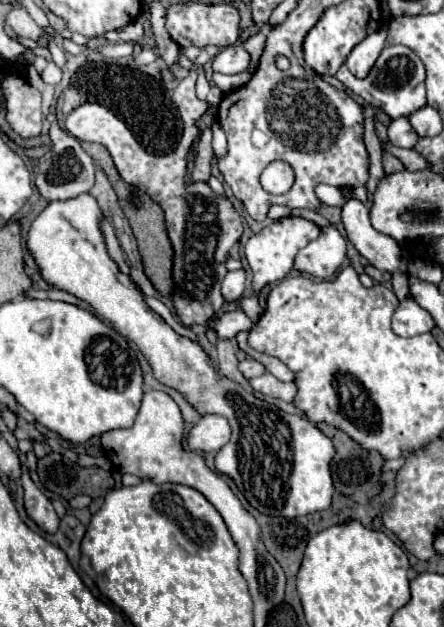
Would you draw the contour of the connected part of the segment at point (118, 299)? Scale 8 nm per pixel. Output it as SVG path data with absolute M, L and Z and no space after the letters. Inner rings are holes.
M90 193L48 203L28 231L28 249L32 251L44 281L90 303L100 319L108 321L146 355L154 377L160 383L182 391L200 413L216 413L230 421L232 439L218 451L216 469L236 481L252 507L266 515L282 517L300 517L328 509L334 493L330 463L336 449L332 447L332 441L308 419L284 413L278 407L256 399L230 379L214 379L216 369L208 365L204 349L198 343L180 337L160 315L156 315L144 303L136 285L122 275L108 257L104 239L98 231L100 217L102 209Z

